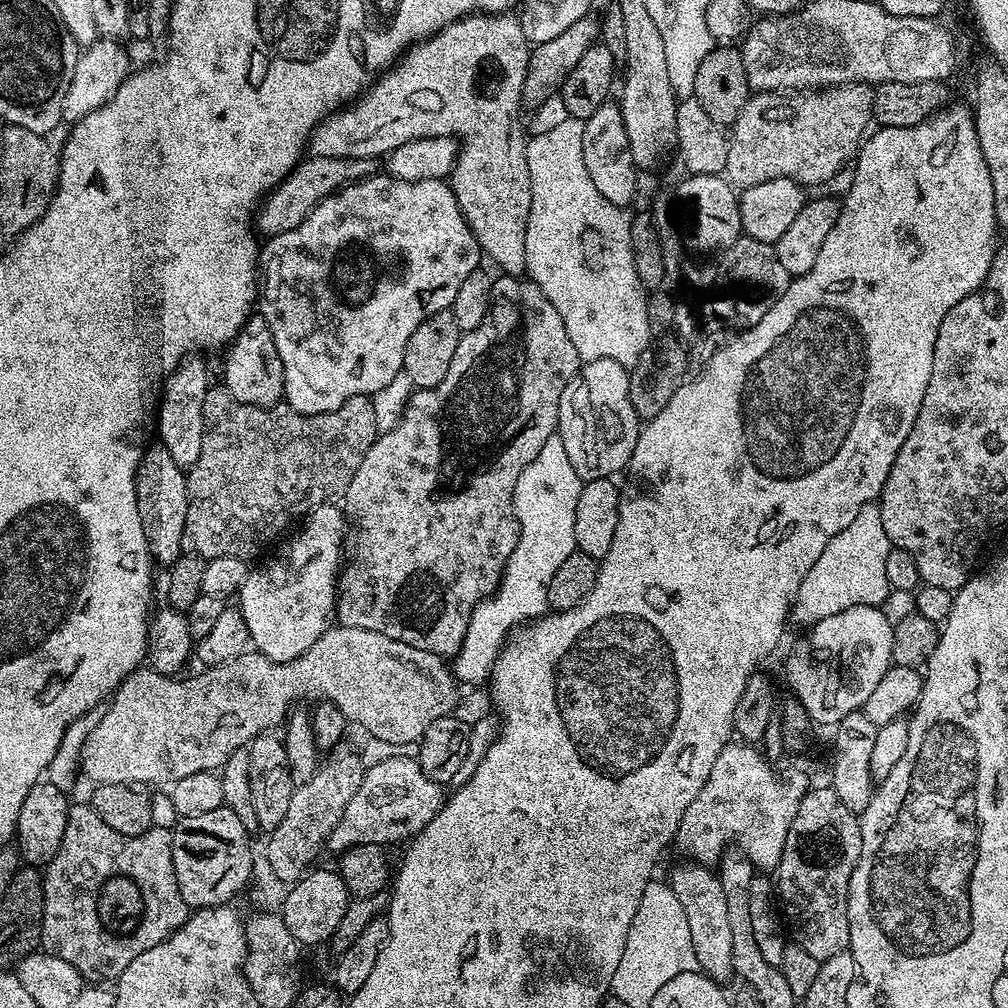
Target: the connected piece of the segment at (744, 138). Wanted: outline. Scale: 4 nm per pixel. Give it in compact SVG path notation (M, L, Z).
M841 84L839 88L828 88L828 96L808 96L808 100L791 100L786 92L757 92L749 95L742 114L738 114L735 124L731 125L730 128L728 157L726 158L726 166L723 171L727 183L735 186L737 189L747 190L759 184L771 184L786 180L797 180L799 184L811 186L811 184L824 184L827 180L834 179L843 170L844 163L847 160L849 163L856 153L859 152L860 145L869 131L868 123L870 125L873 123L872 94L873 89L867 84Z

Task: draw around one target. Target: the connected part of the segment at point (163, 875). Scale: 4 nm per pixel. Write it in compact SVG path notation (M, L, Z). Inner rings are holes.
M91 806L69 807L62 846L58 846L58 854L43 869L42 879L44 913L40 943L43 951L76 968L88 982L115 981L138 954L175 934L190 915L189 906L178 890L178 878L174 878L171 831L153 826L143 836L123 836L110 830Z

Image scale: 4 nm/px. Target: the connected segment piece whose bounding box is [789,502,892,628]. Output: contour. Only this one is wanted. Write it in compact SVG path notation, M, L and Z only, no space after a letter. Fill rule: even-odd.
M874 502L864 505L854 522L827 543L806 572L789 612L789 623L809 628L850 606L882 605L890 591L886 582L886 559L891 547L891 540L882 526L879 505Z

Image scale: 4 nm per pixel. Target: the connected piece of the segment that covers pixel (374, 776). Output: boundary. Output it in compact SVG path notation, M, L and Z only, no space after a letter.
M388 756L363 773L360 789L350 798L338 826L328 836L327 847L343 854L359 844L389 846L399 840L408 842L423 830L440 812L446 796L422 770L419 759L408 756Z

